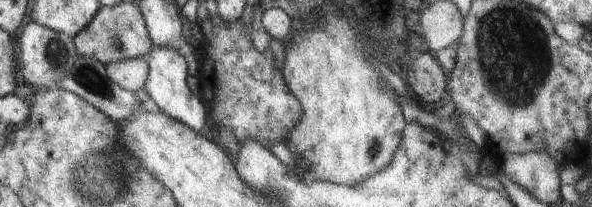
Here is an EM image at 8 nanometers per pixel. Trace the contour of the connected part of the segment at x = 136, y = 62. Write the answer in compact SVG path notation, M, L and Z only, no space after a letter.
M147 57L108 63L106 70L112 82L133 93L144 88L149 73Z

